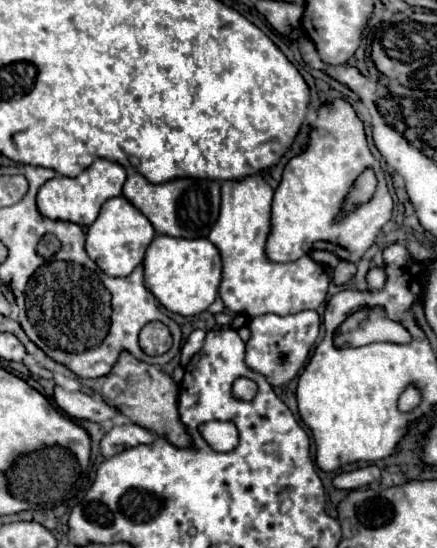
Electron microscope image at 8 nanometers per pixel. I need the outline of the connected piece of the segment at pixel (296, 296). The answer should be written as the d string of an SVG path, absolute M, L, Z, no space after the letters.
M261 174L225 180L221 186L221 214L209 232L209 240L219 248L223 258L223 280L219 288L221 300L229 310L247 318L269 312L285 316L317 308L325 300L327 288L331 284L327 270L309 256L287 264L267 262L263 246L269 234L271 198L273 188Z

